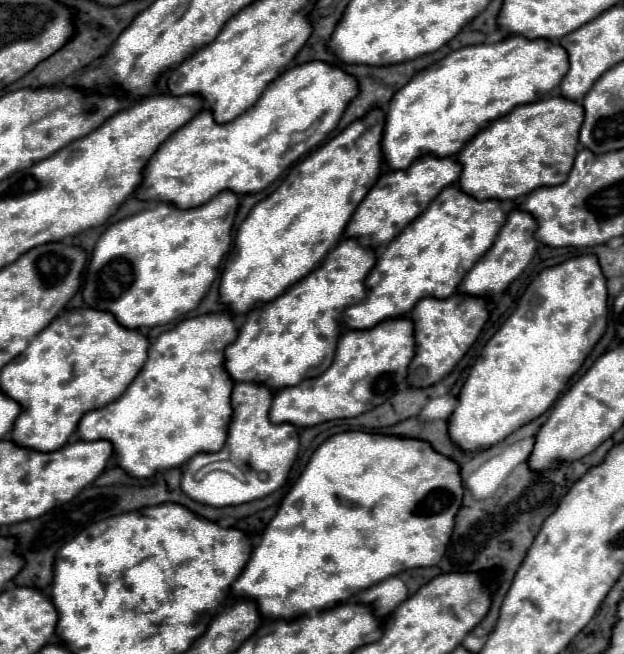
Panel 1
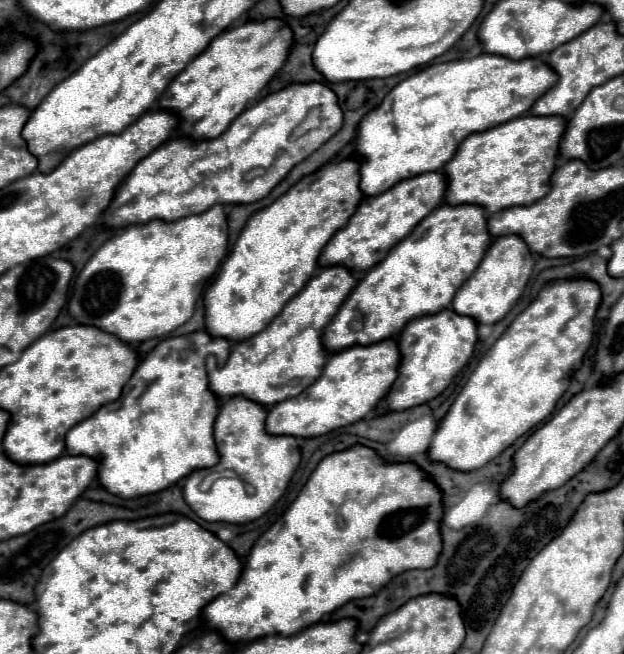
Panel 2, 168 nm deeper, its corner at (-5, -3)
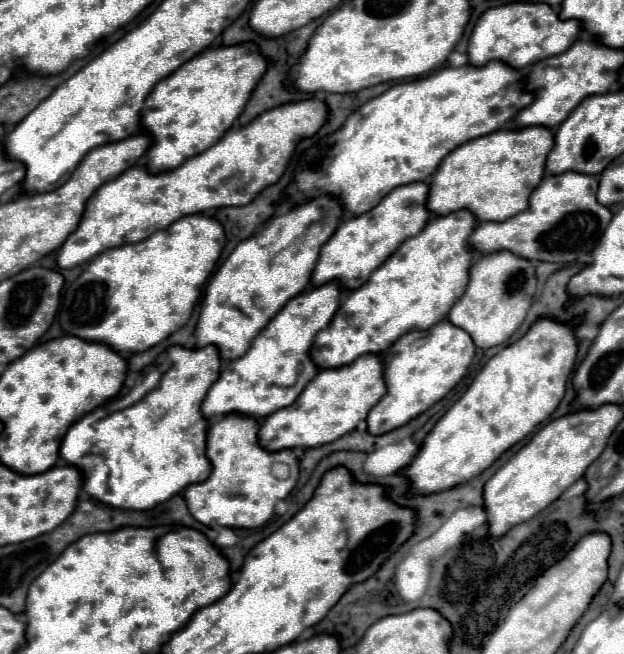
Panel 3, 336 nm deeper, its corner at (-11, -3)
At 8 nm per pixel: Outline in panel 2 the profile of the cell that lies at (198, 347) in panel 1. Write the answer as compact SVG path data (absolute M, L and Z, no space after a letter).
M197 331L181 337L163 339L137 367L135 377L125 387L123 395L99 407L91 417L83 419L65 435L65 449L69 455L87 455L99 463L99 485L121 499L135 499L159 493L193 471L217 465L217 447L213 447L213 415L217 415L219 401L209 391L205 361L213 355L219 361L229 357L229 341L213 339L207 331Z

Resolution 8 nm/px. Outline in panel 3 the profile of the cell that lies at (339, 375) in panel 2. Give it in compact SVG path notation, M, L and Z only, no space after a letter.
M361 355L347 367L333 367L327 371L321 369L291 407L283 407L263 419L259 443L267 451L279 451L285 447L319 447L331 443L353 431L357 423L367 417L367 411L371 411L371 407L383 397L383 391L383 361L379 355Z

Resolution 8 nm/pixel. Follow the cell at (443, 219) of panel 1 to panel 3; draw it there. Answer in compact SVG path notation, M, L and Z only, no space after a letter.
M455 211L451 215L435 215L425 229L407 239L371 279L351 291L331 325L315 337L311 359L327 369L353 363L365 353L385 353L395 339L411 329L429 329L447 317L453 303L467 289L473 251L467 251L467 235L475 231L477 219L471 211Z

